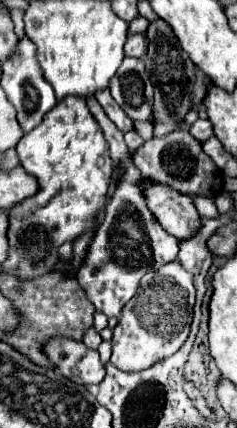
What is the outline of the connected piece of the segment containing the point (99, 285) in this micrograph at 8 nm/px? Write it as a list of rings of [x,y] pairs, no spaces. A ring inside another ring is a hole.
[[[90,101],[90,113],[96,117],[100,129],[104,131],[114,165],[122,167],[122,171],[118,175],[116,189],[104,207],[104,217],[80,263],[76,279],[80,287],[86,291],[96,311],[102,311],[106,317],[118,319],[126,301],[130,301],[136,295],[140,287],[140,279],[148,271],[156,271],[162,265],[176,261],[180,253],[180,245],[176,237],[168,235],[160,227],[160,223],[148,209],[146,197],[144,197],[144,175],[132,165],[132,157],[128,153],[122,133],[112,125],[112,121],[108,121],[106,113],[96,101]]]

